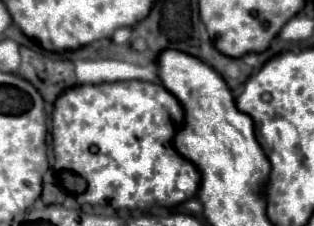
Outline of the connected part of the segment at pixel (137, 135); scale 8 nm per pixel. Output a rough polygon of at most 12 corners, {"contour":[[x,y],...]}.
{"contour":[[151,81],[65,89],[53,169],[77,203],[173,207],[201,175]]}

